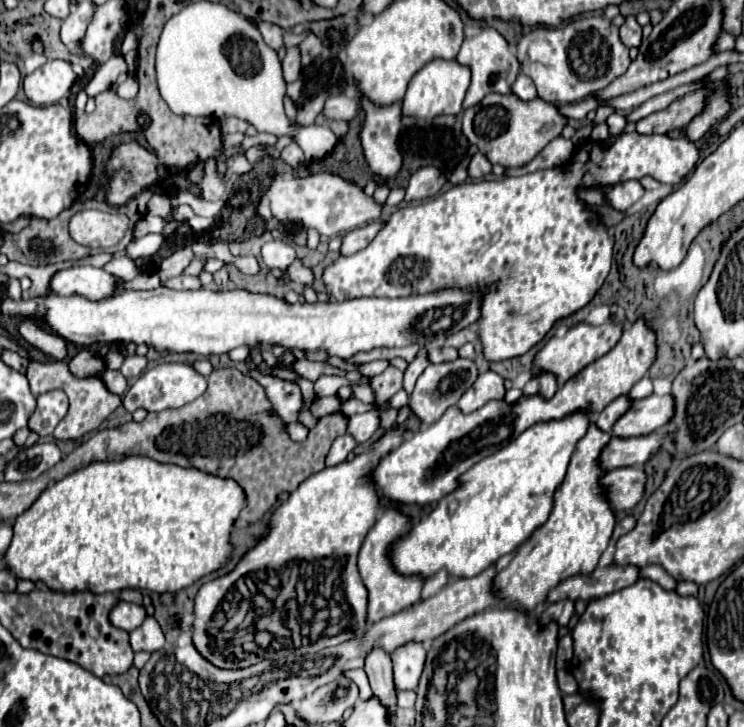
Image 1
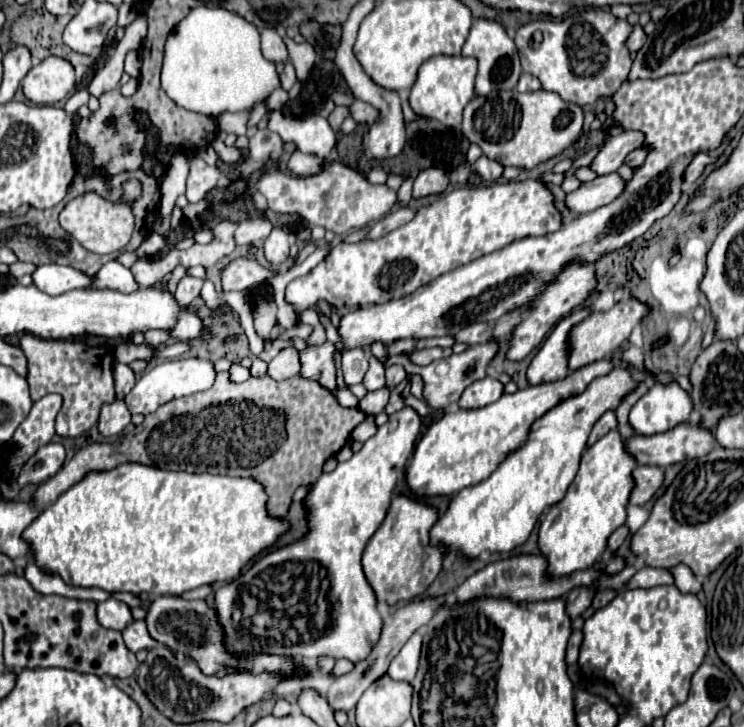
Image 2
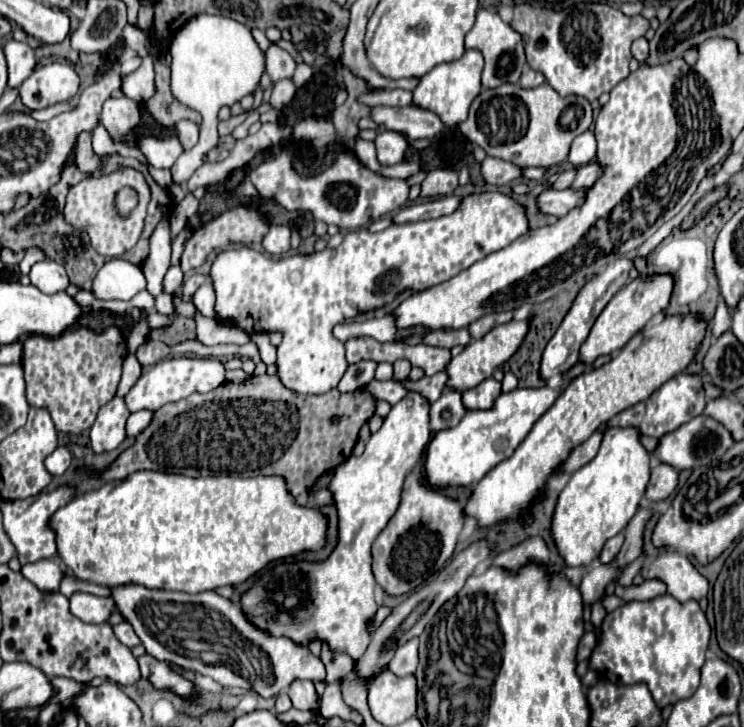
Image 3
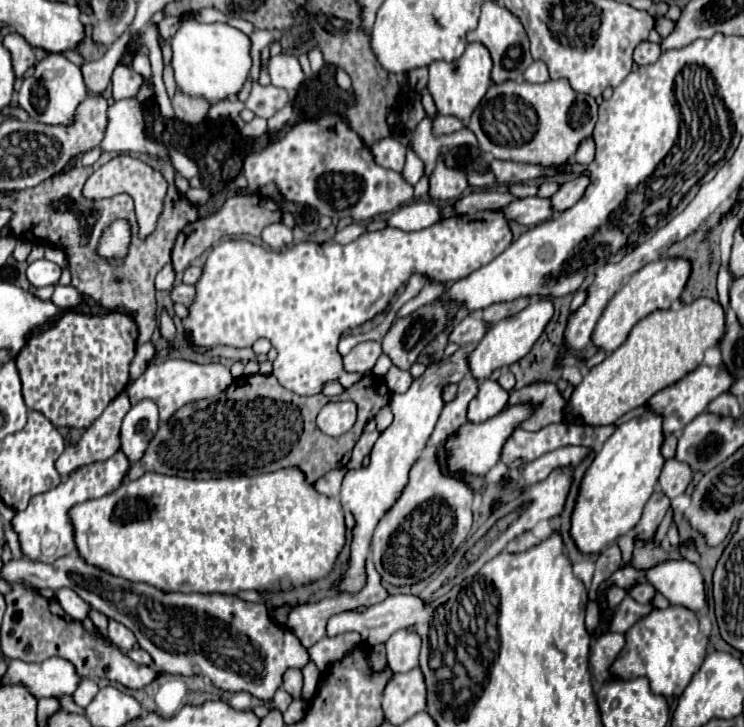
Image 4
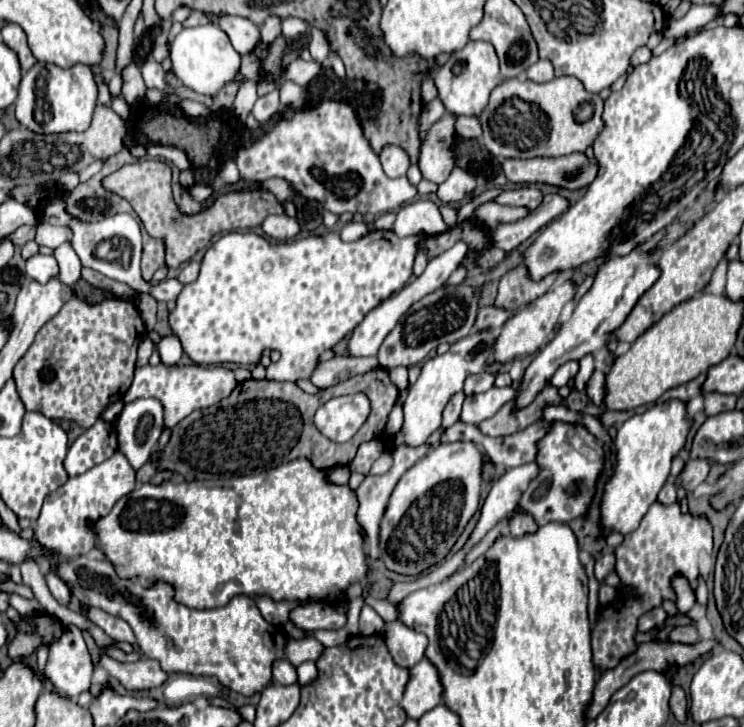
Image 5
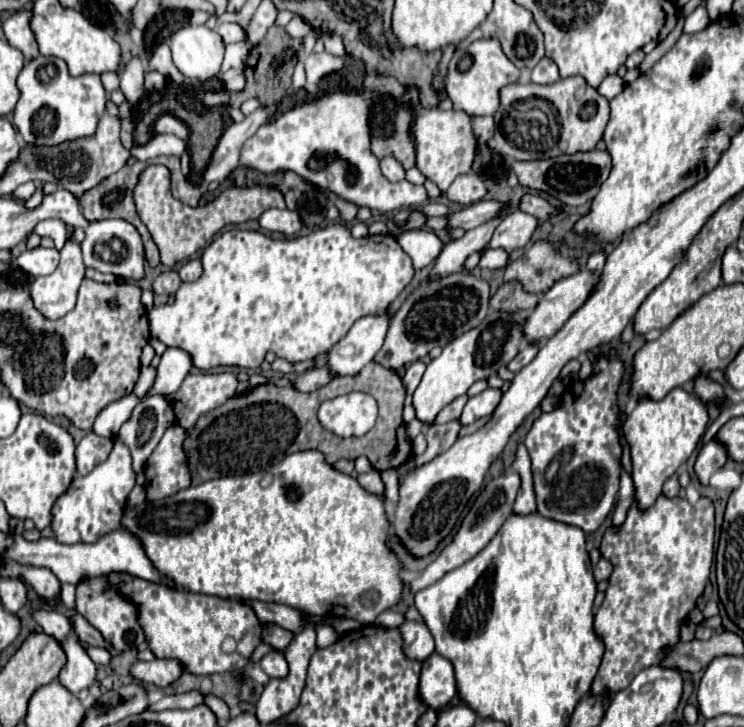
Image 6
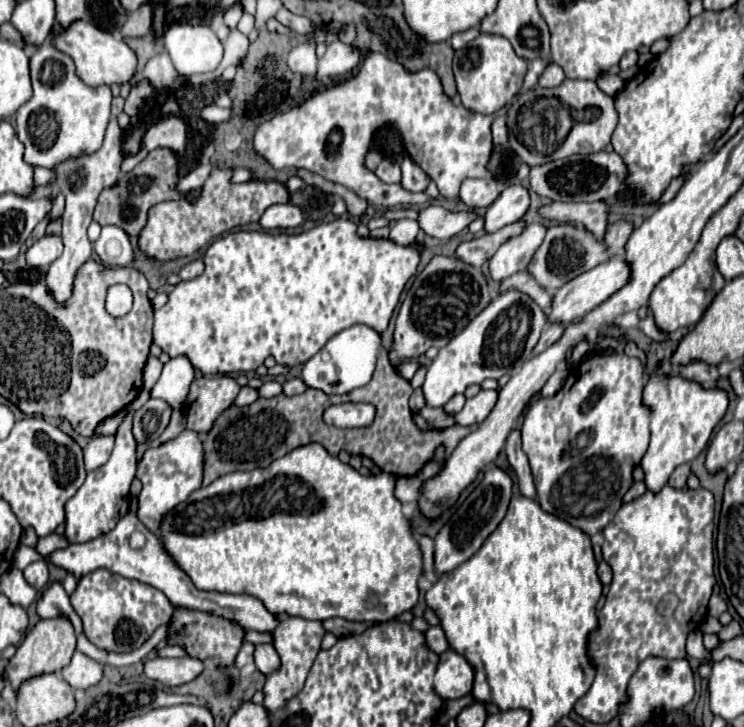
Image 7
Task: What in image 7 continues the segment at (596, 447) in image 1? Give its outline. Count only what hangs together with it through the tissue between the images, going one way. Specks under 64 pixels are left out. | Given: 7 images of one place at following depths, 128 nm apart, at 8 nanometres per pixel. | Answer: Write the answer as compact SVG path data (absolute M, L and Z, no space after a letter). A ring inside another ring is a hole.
M656 372L644 388L644 404L648 404L652 408L654 416L650 422L650 432L652 432L650 446L642 458L642 468L646 472L648 490L658 492L662 486L666 486L666 482L668 482L668 478L676 466L692 462L708 446L708 442L712 438L712 430L718 426L718 422L724 418L724 414L728 410L728 394L722 388L704 390L704 386L700 382L686 380L676 372Z

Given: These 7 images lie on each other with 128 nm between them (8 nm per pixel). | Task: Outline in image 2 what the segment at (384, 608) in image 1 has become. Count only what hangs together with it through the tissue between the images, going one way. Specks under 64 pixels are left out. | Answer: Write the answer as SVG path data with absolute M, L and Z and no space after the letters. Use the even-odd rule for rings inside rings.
M406 494L392 498L386 520L370 538L362 556L364 574L380 602L408 602L420 596L436 580L446 558L446 546L430 542L430 530L438 518L438 510L426 502L418 502Z

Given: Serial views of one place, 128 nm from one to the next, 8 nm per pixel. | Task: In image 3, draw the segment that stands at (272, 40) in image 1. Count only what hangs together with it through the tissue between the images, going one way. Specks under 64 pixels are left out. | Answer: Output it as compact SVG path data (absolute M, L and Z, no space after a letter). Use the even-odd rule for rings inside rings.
M276 44L268 48L266 52L266 70L272 78L272 84L288 78L292 80L294 76L294 70L296 70L296 60L282 48L278 48Z

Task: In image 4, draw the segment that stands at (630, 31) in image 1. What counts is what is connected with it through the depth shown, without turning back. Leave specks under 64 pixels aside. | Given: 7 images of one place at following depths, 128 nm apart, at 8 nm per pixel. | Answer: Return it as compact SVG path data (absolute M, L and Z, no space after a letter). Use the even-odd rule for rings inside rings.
M640 42L634 50L634 62L636 64L654 64L660 56L660 44L652 44L652 42Z

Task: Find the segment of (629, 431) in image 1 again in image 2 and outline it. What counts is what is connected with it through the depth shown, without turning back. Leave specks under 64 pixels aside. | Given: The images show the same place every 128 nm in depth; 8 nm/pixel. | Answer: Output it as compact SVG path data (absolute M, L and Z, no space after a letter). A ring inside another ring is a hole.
M676 380L652 384L648 392L632 406L630 424L638 434L660 434L692 416L692 396Z

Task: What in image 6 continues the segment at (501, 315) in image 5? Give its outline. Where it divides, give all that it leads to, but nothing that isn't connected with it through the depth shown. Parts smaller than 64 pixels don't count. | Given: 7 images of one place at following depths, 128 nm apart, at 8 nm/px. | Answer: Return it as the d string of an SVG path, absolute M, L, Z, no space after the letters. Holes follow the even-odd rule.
M516 280L504 282L490 300L490 306L494 310L508 310L508 312L514 312L514 310L532 312L532 308L536 308L536 304L538 304L538 296L532 292L524 292L524 288L520 288L520 284L516 284Z

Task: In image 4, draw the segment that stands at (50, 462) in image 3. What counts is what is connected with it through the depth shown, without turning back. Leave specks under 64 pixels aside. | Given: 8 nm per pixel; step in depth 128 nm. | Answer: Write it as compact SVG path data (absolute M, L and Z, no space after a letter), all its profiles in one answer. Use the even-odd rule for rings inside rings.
M124 392L118 394L102 416L96 418L94 424L82 434L82 438L62 452L62 456L56 460L56 470L62 476L68 476L76 468L114 456L120 448L120 422L128 408L128 396L124 396Z

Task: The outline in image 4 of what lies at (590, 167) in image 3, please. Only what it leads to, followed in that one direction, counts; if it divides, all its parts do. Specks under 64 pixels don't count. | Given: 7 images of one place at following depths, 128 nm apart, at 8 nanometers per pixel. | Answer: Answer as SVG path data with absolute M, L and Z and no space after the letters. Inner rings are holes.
M578 176L572 182L566 182L556 194L552 194L550 202L552 202L554 214L560 214L560 212L572 208L582 198L582 194L584 194L588 184L590 184L588 176Z

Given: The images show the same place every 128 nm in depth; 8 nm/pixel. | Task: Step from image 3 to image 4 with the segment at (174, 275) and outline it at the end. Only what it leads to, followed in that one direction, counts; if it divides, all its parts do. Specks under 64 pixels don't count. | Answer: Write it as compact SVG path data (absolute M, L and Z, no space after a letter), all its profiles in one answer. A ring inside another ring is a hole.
M166 264L156 276L156 290L170 290L172 284L174 284L174 270L170 264ZM57 285L51 300L62 310L75 308L82 301L80 293L72 286Z

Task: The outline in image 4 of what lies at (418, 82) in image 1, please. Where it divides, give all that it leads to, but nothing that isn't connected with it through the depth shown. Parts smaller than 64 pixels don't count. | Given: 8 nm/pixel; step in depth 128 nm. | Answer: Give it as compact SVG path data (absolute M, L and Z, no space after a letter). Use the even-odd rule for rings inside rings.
M468 44L466 52L454 62L432 62L428 66L428 90L434 98L438 114L458 116L460 120L468 120L480 100L486 96L490 86L490 72L492 72L492 56L484 44Z

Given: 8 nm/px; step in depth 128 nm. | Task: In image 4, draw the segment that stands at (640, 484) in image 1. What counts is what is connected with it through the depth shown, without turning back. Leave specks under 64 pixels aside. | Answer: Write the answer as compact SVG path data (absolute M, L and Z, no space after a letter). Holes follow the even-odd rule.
M666 460L660 480L658 480L666 496L670 498L680 496L690 486L690 482L692 482L692 468L688 468L688 464L680 460Z

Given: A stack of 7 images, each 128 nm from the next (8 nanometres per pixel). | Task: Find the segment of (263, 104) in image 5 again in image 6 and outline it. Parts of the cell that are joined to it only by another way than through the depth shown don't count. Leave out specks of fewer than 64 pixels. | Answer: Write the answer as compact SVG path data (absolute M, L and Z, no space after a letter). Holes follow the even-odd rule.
M258 108L256 112L246 116L244 122L232 124L230 128L224 130L220 144L216 144L212 160L204 170L204 184L210 184L214 180L222 182L230 176L230 172L238 166L244 142L266 122L266 114L268 114L266 108Z

